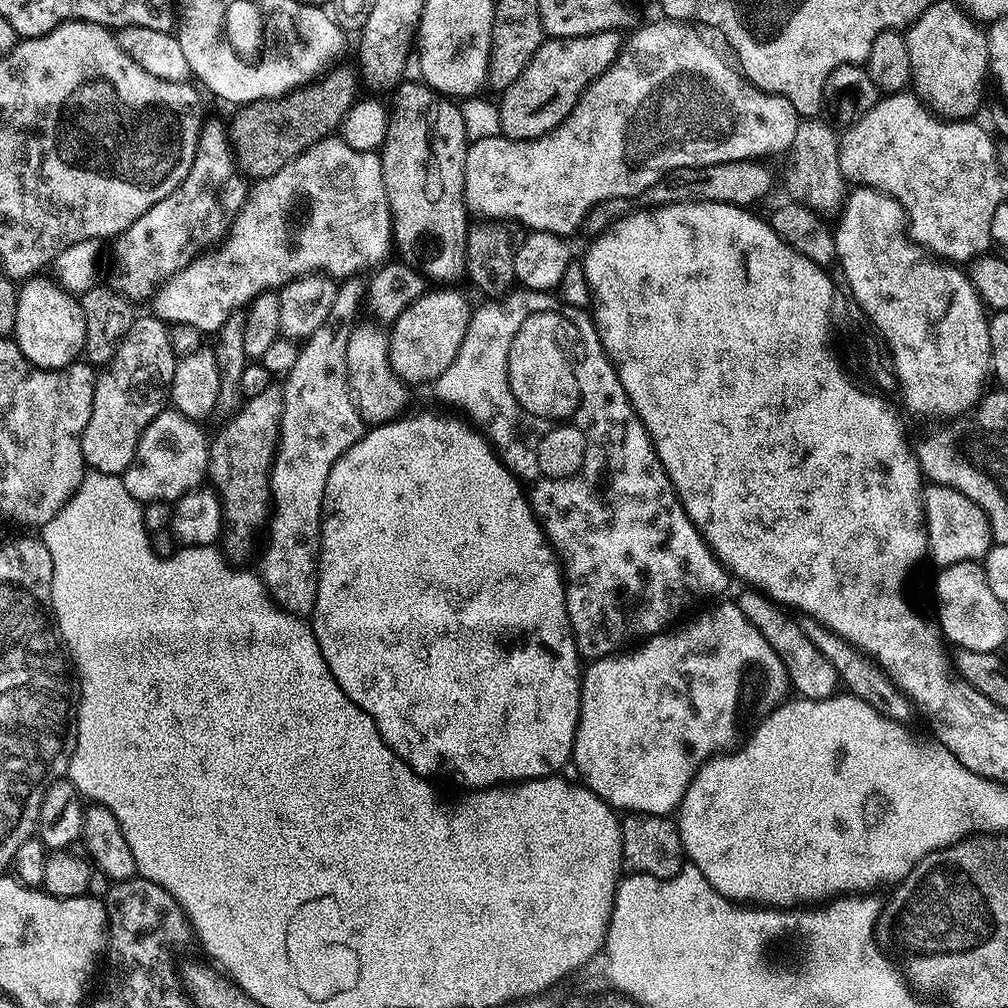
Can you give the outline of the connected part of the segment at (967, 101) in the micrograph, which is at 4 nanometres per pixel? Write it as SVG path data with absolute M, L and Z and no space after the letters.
M934 2L915 22L908 25L904 41L910 50L911 87L914 89L915 95L920 97L921 104L947 121L975 117L975 112L979 110L980 103L984 100L984 79L987 81L990 76L988 37L985 29L973 20L960 7L959 3L940 4L940 2Z

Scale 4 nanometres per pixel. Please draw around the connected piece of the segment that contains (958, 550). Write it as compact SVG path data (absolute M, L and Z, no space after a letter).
M935 482L929 483L923 493L924 526L928 530L930 560L933 560L936 566L947 566L967 560L983 561L994 541L988 515L984 513L982 506L978 506L978 502L970 502L966 494Z

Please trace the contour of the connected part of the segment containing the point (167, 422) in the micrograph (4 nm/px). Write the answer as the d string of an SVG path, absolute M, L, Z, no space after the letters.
M175 410L162 411L152 422L141 436L140 445L137 447L135 463L148 464L141 474L140 480L144 483L145 501L167 500L179 497L181 494L193 491L197 487L199 476L203 477L208 471L208 450L210 447L209 437L204 437L204 432L197 421L188 416L184 416Z

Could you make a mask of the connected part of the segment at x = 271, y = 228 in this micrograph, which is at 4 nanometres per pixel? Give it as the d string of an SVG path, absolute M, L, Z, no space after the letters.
M341 138L320 140L316 144L311 144L302 154L295 156L289 164L282 166L282 170L278 170L278 174L274 174L265 180L255 181L254 187L249 191L247 200L240 207L240 213L237 214L232 227L228 229L226 235L219 241L218 246L197 256L185 268L173 273L172 276L160 284L151 297L151 311L159 320L165 321L169 325L189 324L197 328L201 334L208 334L208 332L209 334L215 334L232 317L234 312L241 311L245 306L251 304L252 299L260 296L263 292L279 290L284 285L289 284L290 281L301 276L323 274L333 278L347 278L363 273L365 271L363 268L370 268L369 270L375 269L389 259L388 248L390 252L393 244L392 211L388 205L388 195L386 194L386 186L384 185L384 167L380 161L380 156L375 151L359 152L356 149L351 149Z

